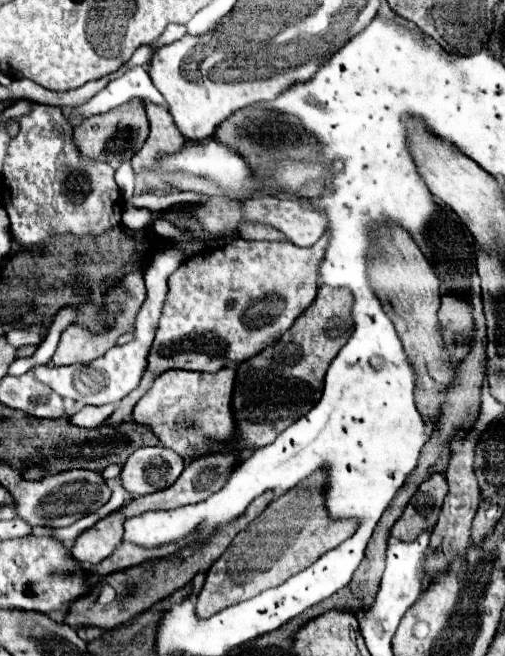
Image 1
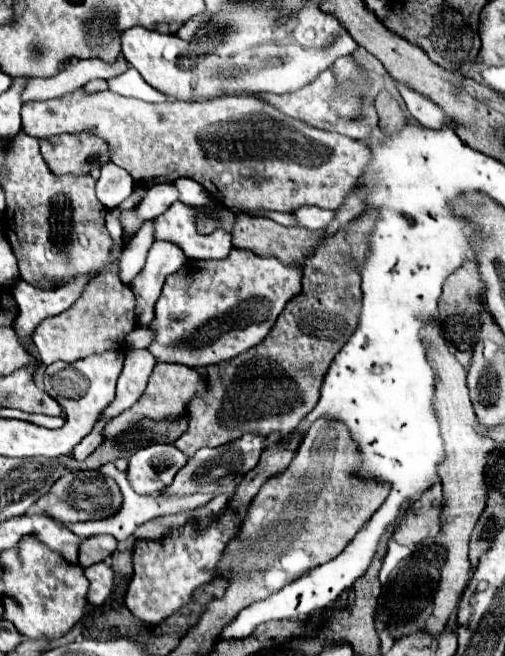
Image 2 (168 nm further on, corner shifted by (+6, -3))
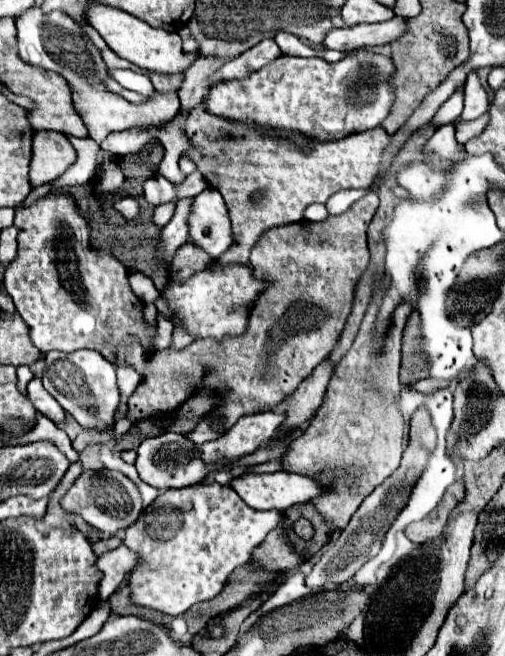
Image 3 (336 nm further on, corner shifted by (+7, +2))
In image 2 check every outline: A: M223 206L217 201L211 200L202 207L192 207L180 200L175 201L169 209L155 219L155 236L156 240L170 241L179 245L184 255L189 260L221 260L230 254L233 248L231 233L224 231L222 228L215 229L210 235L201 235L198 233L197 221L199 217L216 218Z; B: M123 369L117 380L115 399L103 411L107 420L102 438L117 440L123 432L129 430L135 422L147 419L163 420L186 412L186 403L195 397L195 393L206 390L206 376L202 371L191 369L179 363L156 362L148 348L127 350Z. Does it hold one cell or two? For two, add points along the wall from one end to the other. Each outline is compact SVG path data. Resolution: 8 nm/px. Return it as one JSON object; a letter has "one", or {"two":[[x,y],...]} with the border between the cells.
{"A":"one","B":{"two":[[157,362],[139,398],[122,412],[106,419]]}}

